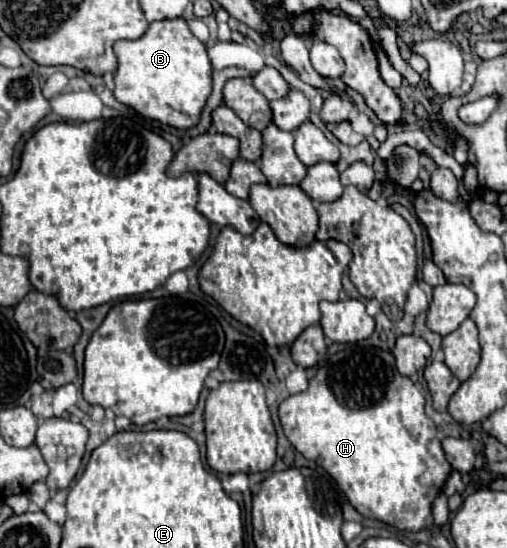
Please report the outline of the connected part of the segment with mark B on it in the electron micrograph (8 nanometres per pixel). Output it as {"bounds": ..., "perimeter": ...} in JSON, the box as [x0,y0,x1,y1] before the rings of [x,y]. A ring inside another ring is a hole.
{"bounds":[114,20,212,128],"perimeter":[[[160,20],[152,22],[144,36],[136,40],[118,40],[114,44],[114,52],[118,56],[118,70],[114,74],[114,96],[118,102],[134,108],[146,118],[158,120],[162,124],[174,128],[194,128],[200,120],[202,108],[212,92],[212,64],[206,54],[206,46],[190,32],[186,20]]]}

